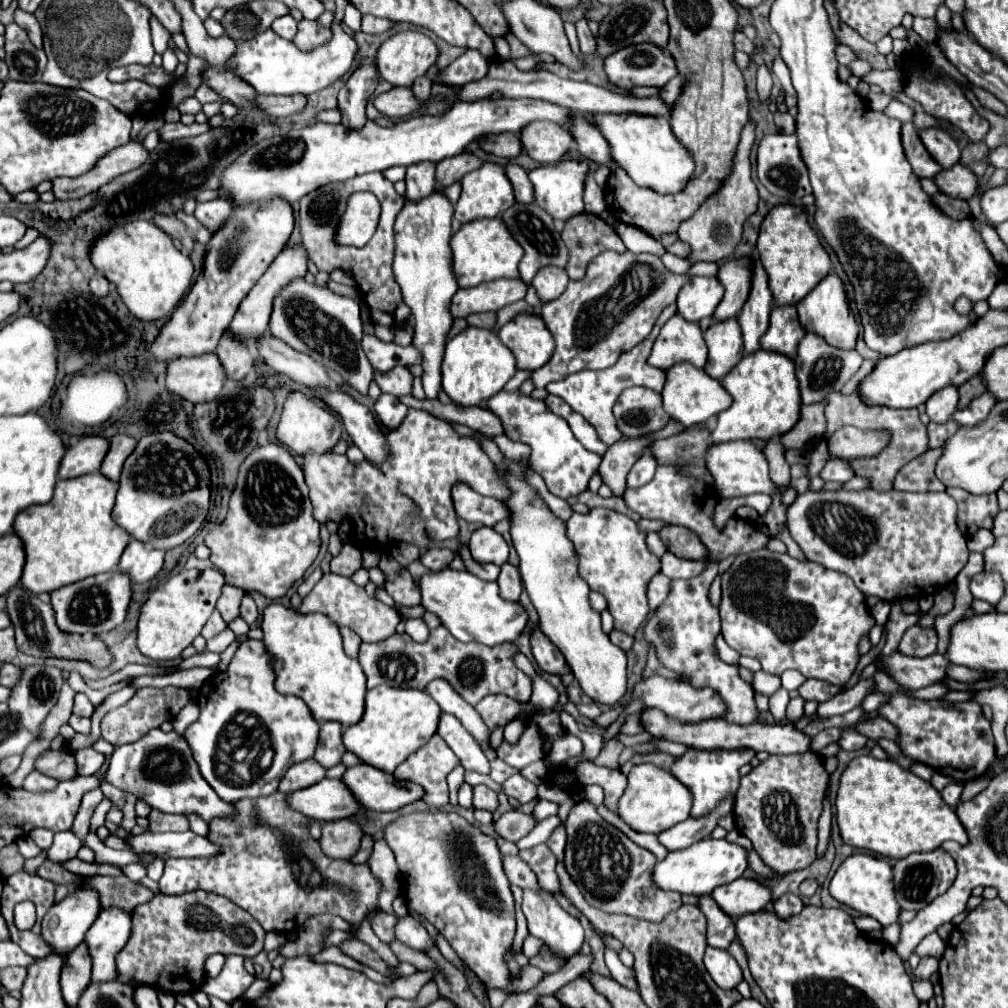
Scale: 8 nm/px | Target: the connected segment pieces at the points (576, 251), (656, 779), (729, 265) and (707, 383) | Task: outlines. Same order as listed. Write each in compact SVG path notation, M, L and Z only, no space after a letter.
M580 213L566 221L562 239L570 249L570 261L566 273L570 279L580 279L586 273L586 265L602 251L610 249L624 253L626 247L604 219L592 213Z
M644 763L632 767L632 771L628 773L628 787L618 801L618 817L634 831L658 835L674 827L676 823L688 819L690 807L692 795L676 777L672 777L666 769L660 769L652 763Z
M742 257L742 259L726 261L718 269L718 281L724 285L726 293L720 305L716 307L714 319L724 321L736 317L748 299L752 287L752 259Z
M682 361L680 365L674 365L672 369L666 371L666 385L662 391L662 399L664 399L664 411L676 421L684 423L686 427L708 421L710 417L728 409L732 403L732 397L728 395L728 391L722 387L720 381L708 377L704 369L696 369L688 361Z

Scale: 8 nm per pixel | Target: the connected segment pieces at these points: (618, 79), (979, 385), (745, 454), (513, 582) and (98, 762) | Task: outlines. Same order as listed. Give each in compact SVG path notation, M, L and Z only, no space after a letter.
M652 43L624 47L604 59L604 73L608 81L624 91L632 87L664 87L678 75L674 59L668 51Z
M976 375L972 377L970 381L966 381L962 387L960 387L960 403L958 403L958 409L966 407L970 403L970 399L982 395L986 389L984 389L984 377Z
M730 441L720 445L710 445L706 453L706 469L716 479L716 487L724 499L752 495L752 493L766 493L766 495L774 493L774 485L768 477L768 461L752 441Z
M504 563L500 577L498 577L498 587L500 587L500 595L508 601L520 601L520 593L522 593L522 583L520 583L520 575L516 571L514 565Z
M90 747L76 749L76 751L72 751L72 755L76 757L76 771L78 771L78 775L94 775L104 763L104 755L96 753Z

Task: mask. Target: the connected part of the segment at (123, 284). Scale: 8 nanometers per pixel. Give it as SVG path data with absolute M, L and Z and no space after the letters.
M130 221L128 225L112 225L108 233L102 233L102 237L96 237L96 241L92 243L92 265L110 283L116 285L118 295L122 297L130 313L138 319L154 321L172 313L192 285L194 267L190 259L180 253L174 247L172 239L150 221Z

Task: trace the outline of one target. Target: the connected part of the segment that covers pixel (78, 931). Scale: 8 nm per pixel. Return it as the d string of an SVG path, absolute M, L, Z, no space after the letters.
M80 887L54 903L42 919L42 937L54 953L68 955L100 913L100 895L92 887Z

